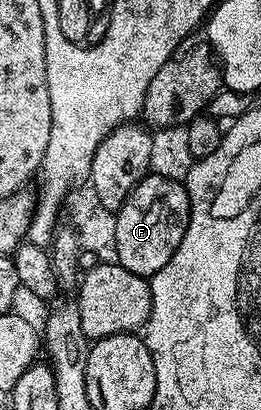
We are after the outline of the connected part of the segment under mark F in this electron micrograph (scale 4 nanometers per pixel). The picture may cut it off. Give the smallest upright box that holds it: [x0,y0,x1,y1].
[115,173,190,277]

